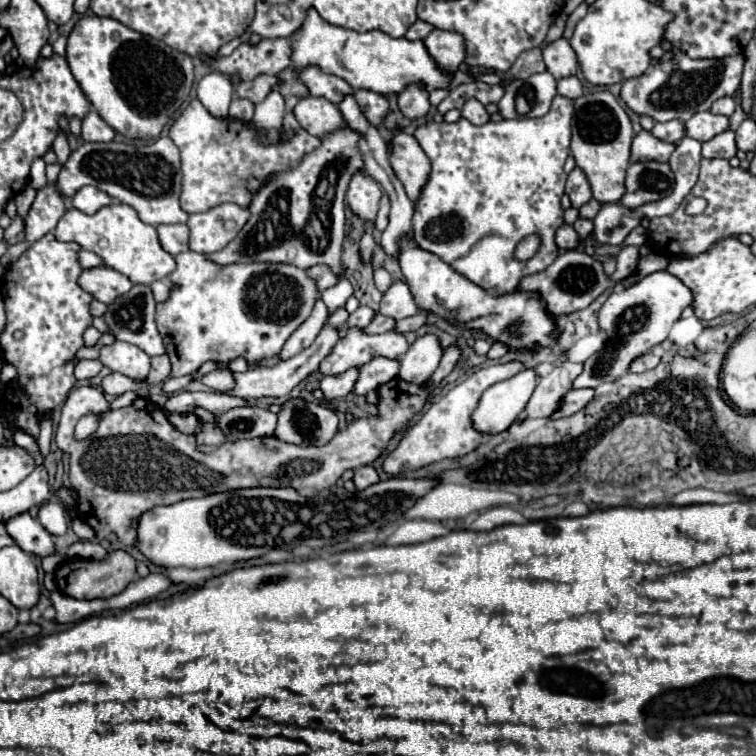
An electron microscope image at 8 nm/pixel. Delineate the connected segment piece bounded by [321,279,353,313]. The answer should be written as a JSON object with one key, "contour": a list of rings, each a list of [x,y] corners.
{"contour":[[[339,281],[333,289],[329,289],[329,297],[321,297],[325,301],[325,305],[329,307],[329,313],[337,311],[337,307],[343,307],[345,301],[353,295],[353,287],[349,281]]]}

